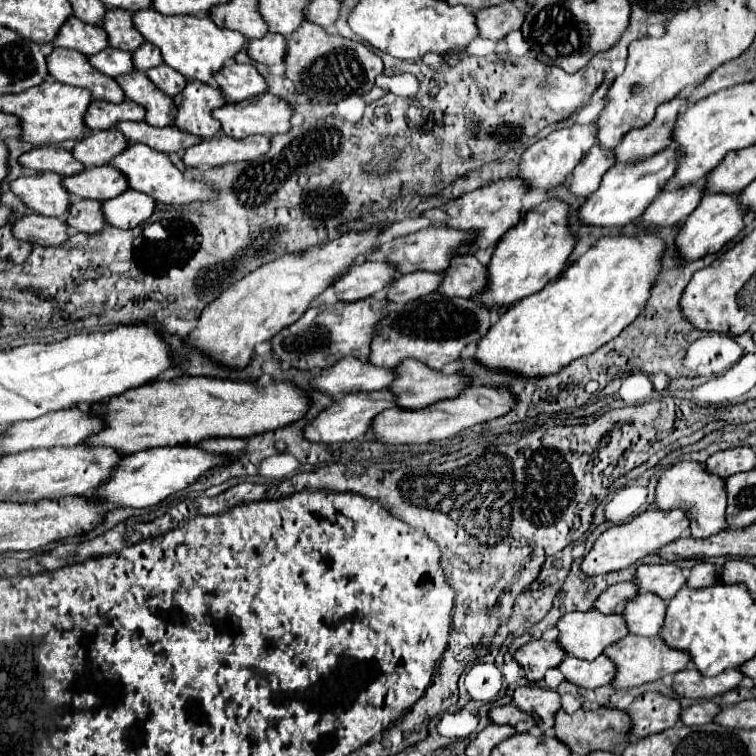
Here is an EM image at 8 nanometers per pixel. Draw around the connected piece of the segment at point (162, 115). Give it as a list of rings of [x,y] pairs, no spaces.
[[[131,71],[127,75],[119,75],[115,77],[115,81],[119,83],[119,87],[123,87],[125,97],[129,101],[135,101],[137,105],[141,105],[145,109],[145,123],[153,125],[153,127],[167,127],[173,125],[173,117],[171,117],[171,109],[173,109],[173,99],[167,95],[161,95],[161,91],[157,91],[153,87],[153,83],[149,83],[149,77],[141,71]]]

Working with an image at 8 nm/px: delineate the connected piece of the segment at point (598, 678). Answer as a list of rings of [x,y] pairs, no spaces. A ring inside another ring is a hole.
[[[567,655],[557,669],[563,673],[565,681],[585,689],[597,689],[597,687],[609,685],[615,675],[613,661],[605,659],[603,655],[589,663],[585,663],[583,659],[569,659]]]

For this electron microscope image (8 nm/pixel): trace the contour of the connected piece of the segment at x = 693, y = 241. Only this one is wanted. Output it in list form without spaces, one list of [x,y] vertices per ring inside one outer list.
[[[739,193],[735,195],[705,195],[699,207],[687,217],[685,227],[677,237],[677,247],[683,259],[701,259],[705,255],[717,253],[725,243],[733,241],[743,231],[743,217],[749,213],[745,205],[739,203]]]

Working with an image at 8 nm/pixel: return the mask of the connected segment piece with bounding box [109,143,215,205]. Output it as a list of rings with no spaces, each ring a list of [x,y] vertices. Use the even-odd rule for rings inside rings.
[[[141,143],[137,145],[129,145],[125,151],[121,151],[117,157],[113,157],[109,161],[111,167],[115,167],[117,171],[121,171],[129,183],[131,189],[139,191],[139,193],[145,193],[149,195],[151,199],[155,199],[157,203],[167,203],[167,205],[185,205],[185,203],[191,203],[191,201],[199,201],[201,197],[203,199],[209,199],[213,201],[215,197],[215,189],[209,187],[209,185],[203,185],[199,181],[193,181],[193,179],[187,179],[171,161],[165,153],[157,153],[153,151],[151,147],[145,147]]]

